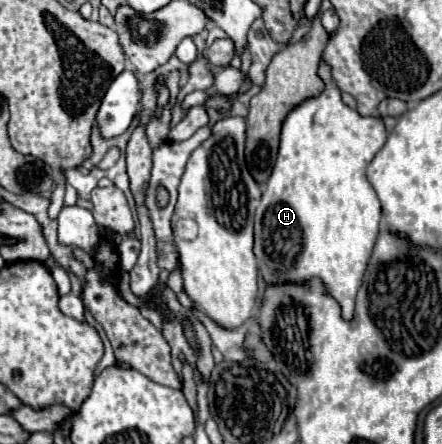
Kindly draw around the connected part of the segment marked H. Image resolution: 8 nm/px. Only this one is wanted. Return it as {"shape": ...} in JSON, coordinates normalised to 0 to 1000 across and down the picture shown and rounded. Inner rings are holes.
{"shape":[[[740,142],[722,146],[722,169],[735,182],[735,205],[722,218],[672,236],[640,277],[631,349],[577,475],[572,565],[586,615],[604,642],[636,642],[645,633],[686,642],[699,628],[726,628],[735,664],[753,669],[771,687],[776,718],[794,723],[803,705],[803,669],[821,637],[830,588],[853,543],[862,502],[862,457],[826,399],[826,381],[871,327],[876,295],[862,268],[817,264],[803,245],[771,227],[771,205],[749,178]]]}

